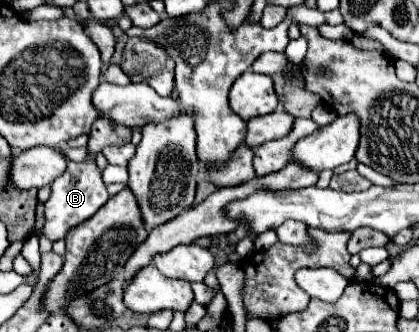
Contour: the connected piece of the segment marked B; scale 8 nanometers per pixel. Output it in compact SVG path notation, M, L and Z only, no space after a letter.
M90 157L86 163L68 163L68 169L64 171L64 175L60 175L54 183L52 183L52 195L46 201L46 225L44 225L44 235L50 241L58 241L64 239L66 233L74 227L78 227L80 223L84 223L86 219L90 219L106 201L108 201L108 191L104 187L102 181L102 173L98 171L94 159Z

